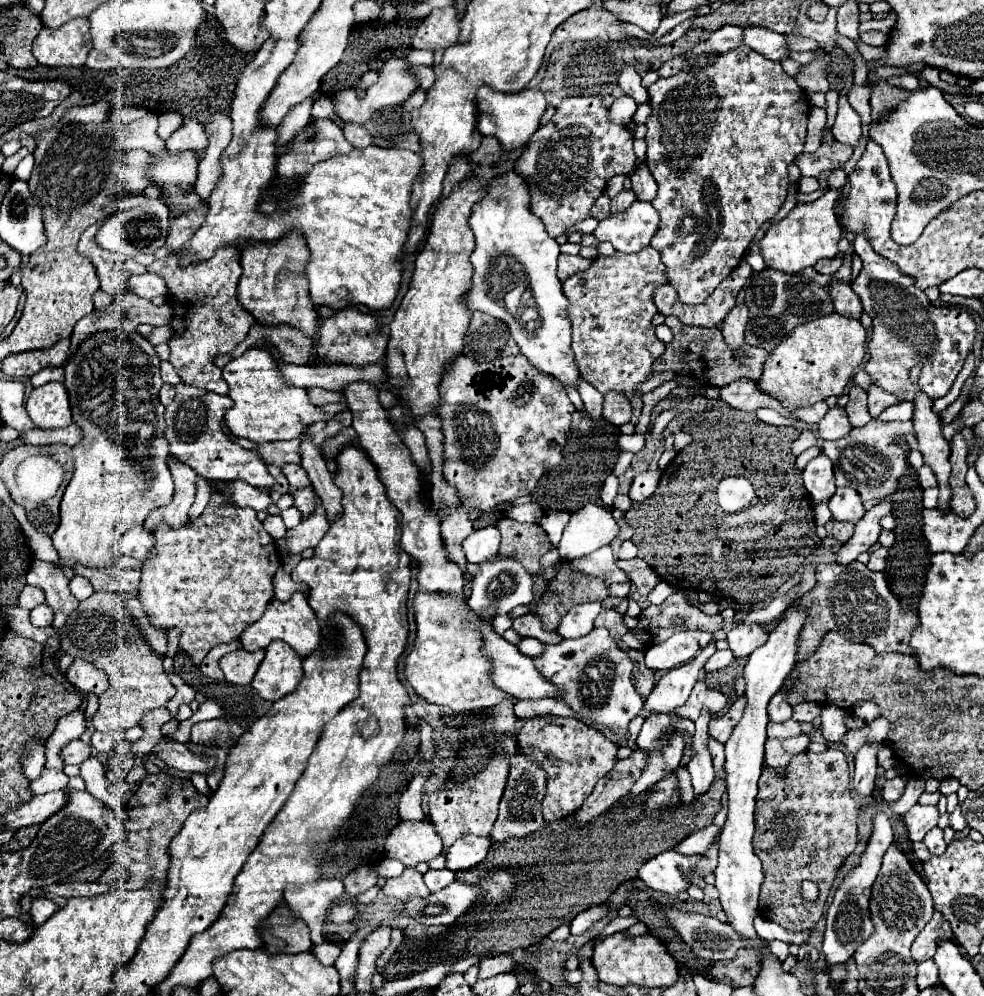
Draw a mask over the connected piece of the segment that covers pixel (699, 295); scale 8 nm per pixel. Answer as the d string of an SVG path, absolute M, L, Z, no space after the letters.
M742 45L738 49L732 49L724 55L720 55L720 61L716 61L716 65L710 65L704 71L692 71L692 73L676 73L668 79L658 79L656 83L652 83L648 87L650 93L650 105L652 105L652 115L648 121L648 135L646 135L646 143L648 143L648 169L652 173L652 177L658 183L658 195L652 201L652 205L656 207L656 211L660 213L660 229L656 231L656 237L652 239L652 247L660 253L662 263L666 265L666 277L668 283L676 289L678 299L684 301L686 305L696 305L696 303L704 303L708 295L712 295L712 291L720 285L722 279L728 277L728 273L732 269L736 269L736 265L744 259L754 235L758 233L760 225L768 219L772 219L778 209L782 207L784 199L786 199L786 189L788 189L788 165L792 163L792 159L804 151L804 141L806 141L806 123L808 123L808 113L810 113L810 103L806 99L806 93L796 85L796 81L784 73L780 63L768 61L766 57L760 57L760 53L752 51L748 45Z

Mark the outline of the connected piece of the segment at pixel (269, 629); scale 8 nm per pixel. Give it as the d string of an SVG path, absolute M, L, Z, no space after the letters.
M294 593L288 603L280 603L276 599L270 601L264 615L240 635L242 647L250 653L258 649L266 649L276 639L286 641L300 657L308 657L312 651L320 647L320 623L316 619L316 613L308 605L308 599L304 593Z

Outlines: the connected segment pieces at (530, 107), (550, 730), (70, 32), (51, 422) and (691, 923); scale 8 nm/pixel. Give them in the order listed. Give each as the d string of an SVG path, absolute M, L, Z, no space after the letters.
M482 87L476 93L476 103L478 103L478 131L486 137L492 135L502 141L506 151L514 151L532 137L532 133L538 129L540 117L546 109L546 99L540 89L522 89L518 93L502 93L494 91L490 87Z
M532 717L518 735L518 743L548 775L548 793L542 805L542 813L548 823L574 813L592 793L598 779L608 775L616 765L618 745L606 739L598 729L588 727L578 719L566 719L564 725L548 725L540 721L540 717Z
M72 19L60 29L42 29L34 39L32 53L46 67L82 67L92 49L90 21Z
M58 381L36 387L26 401L26 411L40 429L58 429L72 423L68 391Z
M668 907L666 917L682 937L682 941L692 949L692 955L708 961L730 961L736 951L746 947L748 941L740 937L730 925L718 921L716 917L682 913Z

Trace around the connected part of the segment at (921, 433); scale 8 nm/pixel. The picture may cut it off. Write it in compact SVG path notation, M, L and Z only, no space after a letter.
M918 393L914 399L914 433L918 439L918 451L924 457L924 463L934 471L940 487L940 511L950 507L950 443L942 435L940 417L932 411L932 399Z

